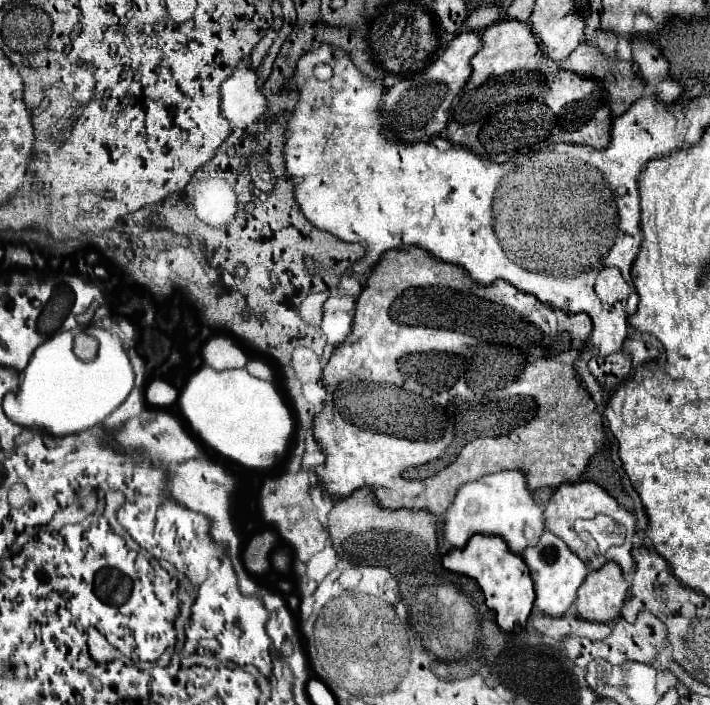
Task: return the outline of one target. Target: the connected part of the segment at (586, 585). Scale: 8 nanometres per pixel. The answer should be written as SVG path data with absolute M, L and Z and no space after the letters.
M615 562L589 572L577 592L577 614L593 622L609 622L619 618L619 610L627 600L627 582Z

